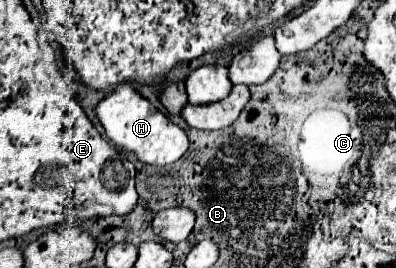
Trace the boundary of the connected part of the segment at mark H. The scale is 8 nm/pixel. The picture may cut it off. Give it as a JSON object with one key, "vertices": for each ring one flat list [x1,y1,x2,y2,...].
{"vertices":[[131,84,117,86,109,96,97,104,97,118,105,128,105,134,121,148,131,150,141,162,165,166,177,162,189,148,185,130,173,124,165,114,161,114,147,98,143,98]]}

